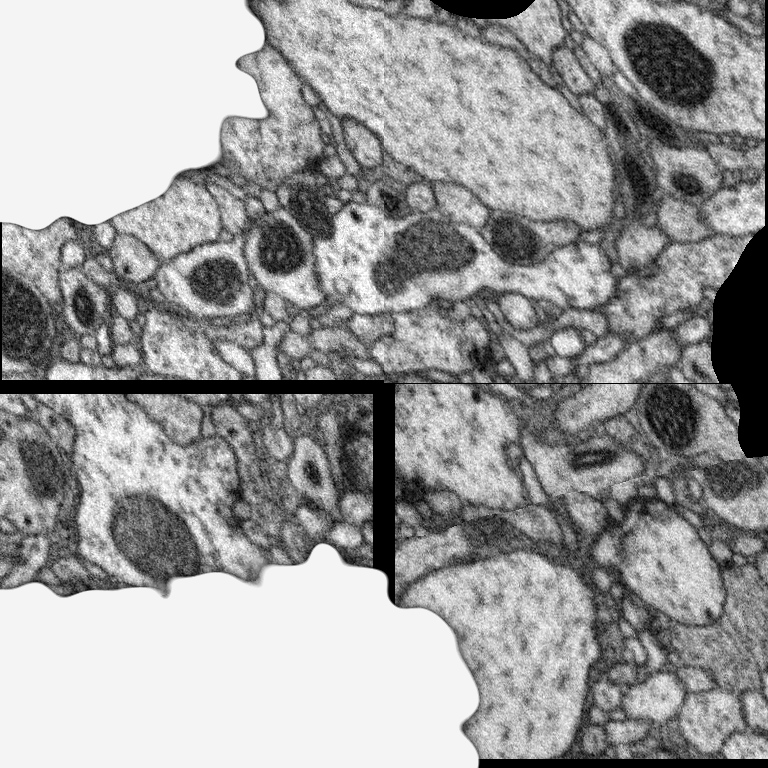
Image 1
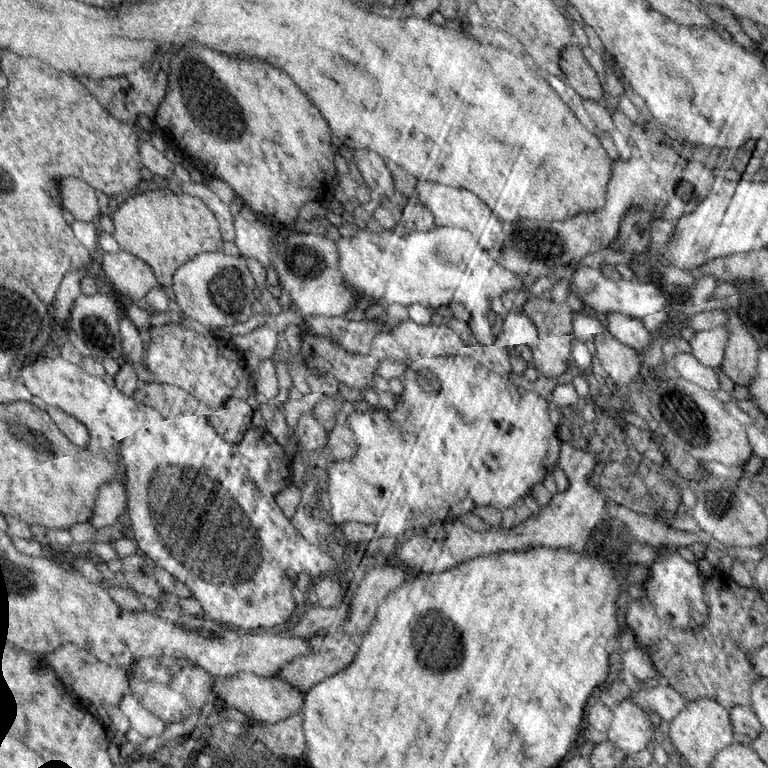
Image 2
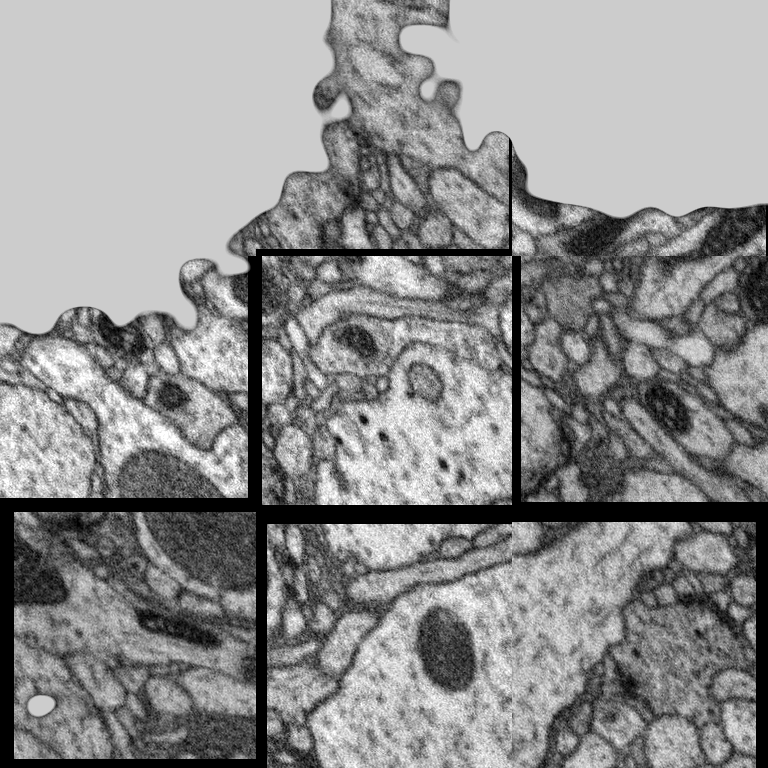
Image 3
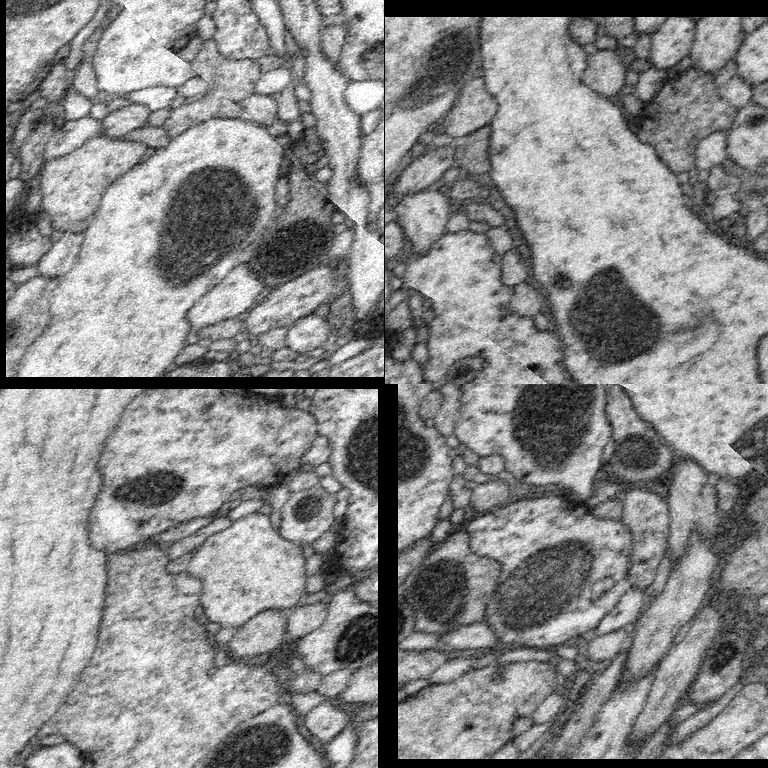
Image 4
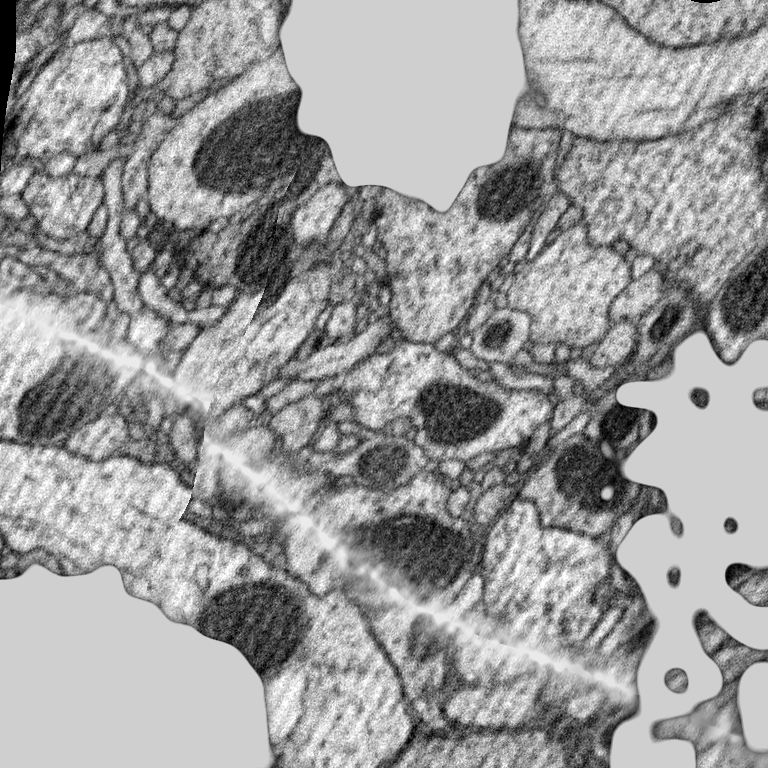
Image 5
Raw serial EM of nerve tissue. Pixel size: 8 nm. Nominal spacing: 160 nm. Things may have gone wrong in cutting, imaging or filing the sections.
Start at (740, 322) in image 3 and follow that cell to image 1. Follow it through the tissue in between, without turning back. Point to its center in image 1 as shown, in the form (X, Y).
(700, 364)

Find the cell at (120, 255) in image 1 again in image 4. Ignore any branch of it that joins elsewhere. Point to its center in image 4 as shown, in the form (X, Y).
(259, 636)

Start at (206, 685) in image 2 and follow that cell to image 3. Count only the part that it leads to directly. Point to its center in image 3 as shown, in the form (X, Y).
(166, 696)

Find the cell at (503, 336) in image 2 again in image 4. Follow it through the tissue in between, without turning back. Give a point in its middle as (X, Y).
(390, 240)

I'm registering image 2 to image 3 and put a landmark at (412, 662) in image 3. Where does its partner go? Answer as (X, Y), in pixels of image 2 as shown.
(418, 646)

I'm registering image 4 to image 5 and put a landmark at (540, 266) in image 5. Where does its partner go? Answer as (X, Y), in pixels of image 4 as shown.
(237, 536)

